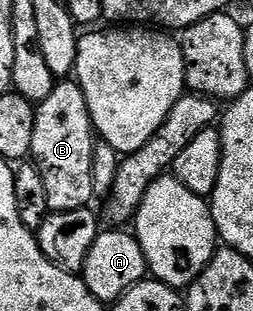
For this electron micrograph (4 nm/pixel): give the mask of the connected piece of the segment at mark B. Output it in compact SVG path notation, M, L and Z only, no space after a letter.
M75 82L57 83L56 89L41 104L35 105L34 142L31 159L46 182L48 207L52 212L87 208L93 202L92 115L86 106L84 91Z

